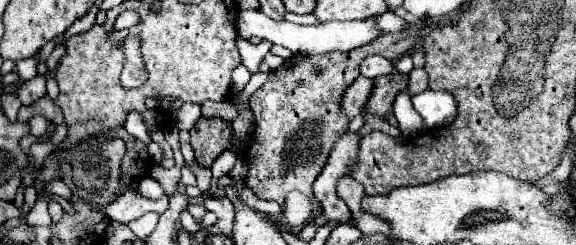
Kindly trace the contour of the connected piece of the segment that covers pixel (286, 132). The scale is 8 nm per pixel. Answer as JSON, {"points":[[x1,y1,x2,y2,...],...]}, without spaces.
{"points":[[410,25,408,31,402,33,384,33,380,35,374,43,348,51,348,53,324,53,324,55,294,55,288,63,284,63,282,67,278,67,276,71,268,73,268,81,254,91,254,95,250,97,250,109,254,113,254,141,248,143,246,147,246,161,248,161,248,173,246,173,246,185,260,197,266,201,276,201,282,207,280,215,266,215,270,221,274,221,278,227,302,227,306,223,312,221,314,217,314,193,312,193,312,183,314,177,318,175,318,171,322,171,322,167,326,165,326,159,330,157,330,151,334,149,334,143,348,131,348,119,346,115,342,115,342,107,340,107,340,99,342,99,342,91,346,91,346,87,350,83,354,83,354,79,360,75,360,61,368,55,382,55,386,59,400,59,404,53,408,53,410,49,414,49,422,39,422,31,420,27]]}

